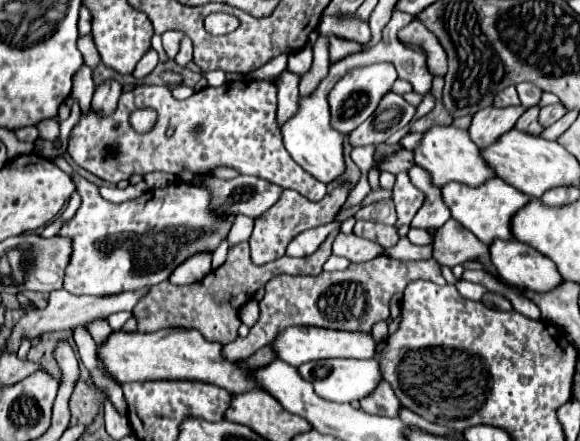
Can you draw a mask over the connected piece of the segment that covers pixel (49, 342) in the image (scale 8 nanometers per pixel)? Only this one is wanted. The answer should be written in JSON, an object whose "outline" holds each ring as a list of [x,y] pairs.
{"outline":[[[70,330],[46,332],[46,334],[42,336],[42,340],[40,340],[36,346],[32,347],[27,354],[28,360],[41,364],[44,370],[48,370],[56,380],[62,378],[62,372],[60,372],[60,366],[54,362],[53,352],[58,341],[62,339],[69,342],[78,360],[80,360],[75,341],[72,337],[72,331]]]}

